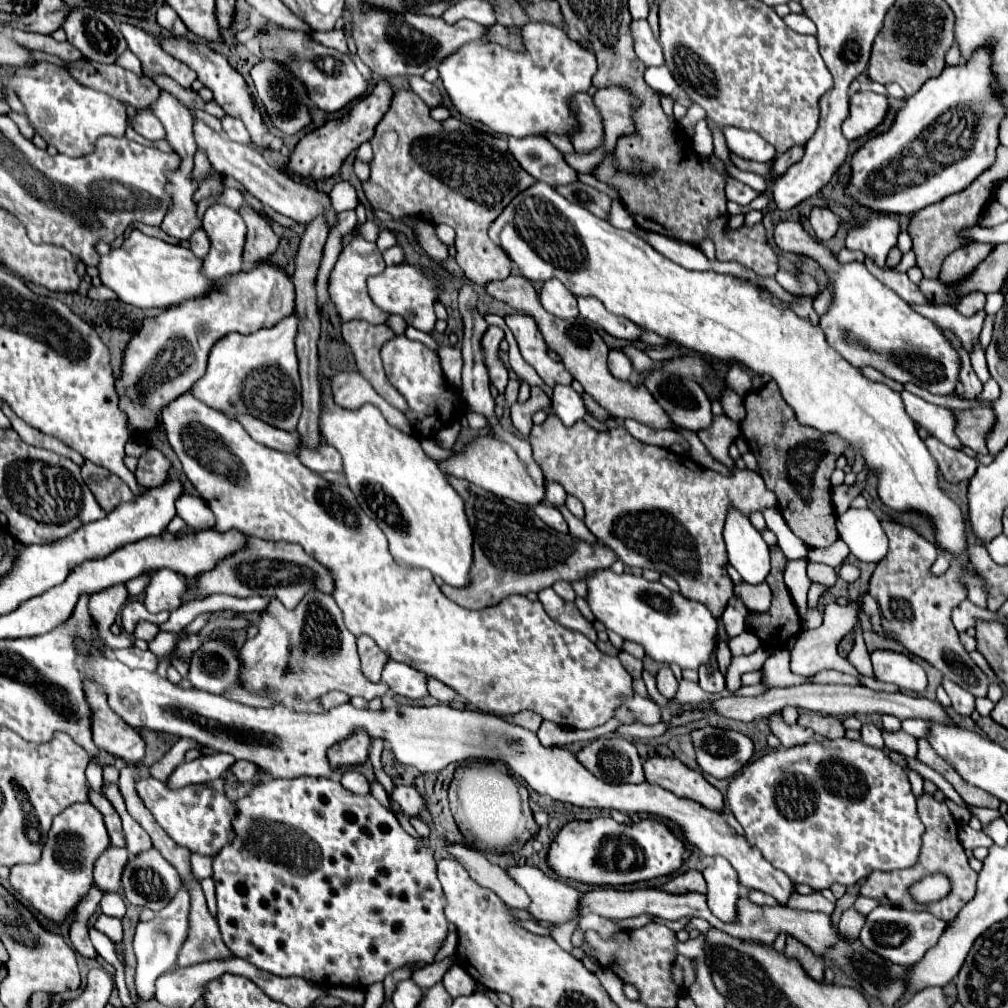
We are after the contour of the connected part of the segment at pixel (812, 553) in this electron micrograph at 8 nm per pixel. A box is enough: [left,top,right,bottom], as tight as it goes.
[808,539,850,569]

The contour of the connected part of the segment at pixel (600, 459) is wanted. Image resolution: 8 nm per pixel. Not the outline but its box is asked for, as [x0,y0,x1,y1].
[528,415,776,619]

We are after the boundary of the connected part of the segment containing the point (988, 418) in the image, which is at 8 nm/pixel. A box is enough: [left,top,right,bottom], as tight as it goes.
[954,409,996,455]

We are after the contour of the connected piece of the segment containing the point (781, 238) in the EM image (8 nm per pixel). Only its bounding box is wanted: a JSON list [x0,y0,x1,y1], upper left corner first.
[774,221,960,395]

